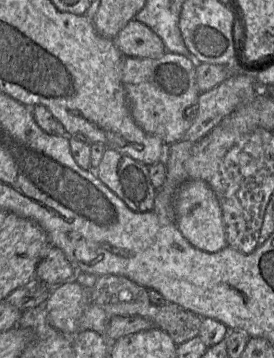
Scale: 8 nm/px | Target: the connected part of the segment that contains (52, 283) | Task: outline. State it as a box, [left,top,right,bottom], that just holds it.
[36,246,76,287]

